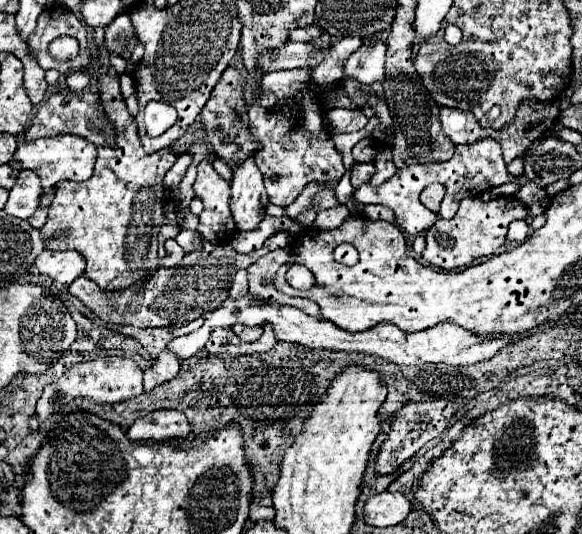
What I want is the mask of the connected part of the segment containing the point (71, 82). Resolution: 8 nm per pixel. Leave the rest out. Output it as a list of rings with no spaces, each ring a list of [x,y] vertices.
[[[83,71],[83,73],[71,73],[67,75],[67,85],[71,91],[83,91],[89,83],[89,73]]]

